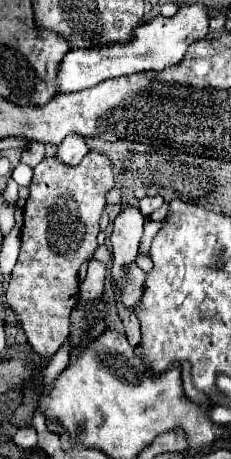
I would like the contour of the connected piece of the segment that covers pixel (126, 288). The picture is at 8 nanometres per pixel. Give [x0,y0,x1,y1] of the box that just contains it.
[110,206,146,310]

